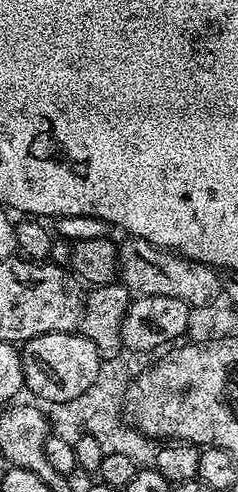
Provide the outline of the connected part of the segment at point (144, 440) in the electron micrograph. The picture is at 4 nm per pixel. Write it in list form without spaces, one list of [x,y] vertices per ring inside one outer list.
[[[123,353],[103,359],[96,381],[92,381],[92,385],[88,385],[80,397],[49,404],[48,418],[52,434],[72,444],[81,435],[91,435],[100,441],[106,453],[124,453],[124,457],[132,457],[132,461],[139,465],[153,464],[159,444],[124,418],[124,404],[130,394],[130,385],[147,366],[147,356],[142,353]]]

